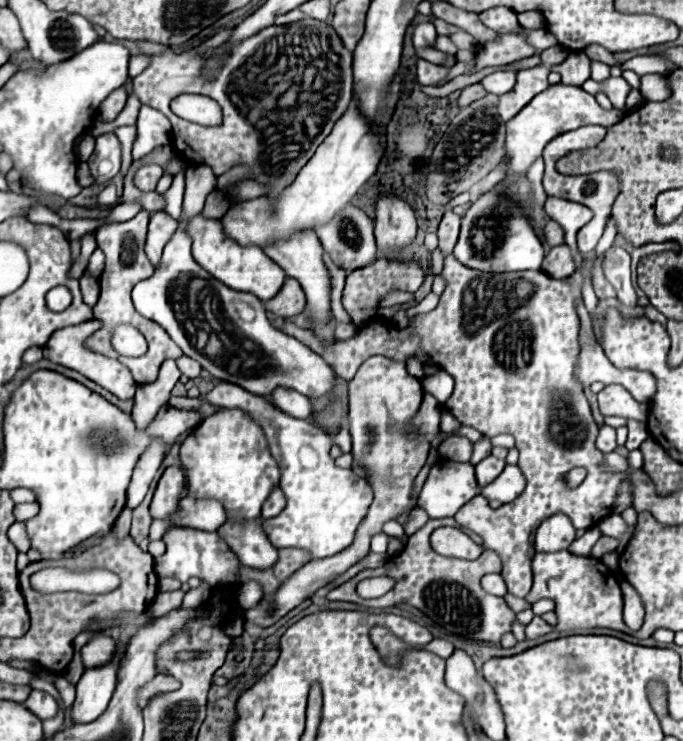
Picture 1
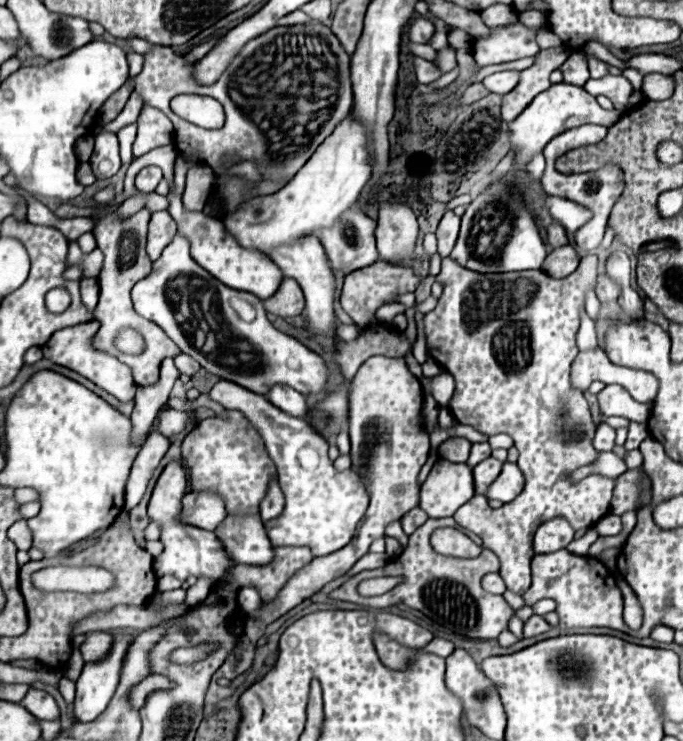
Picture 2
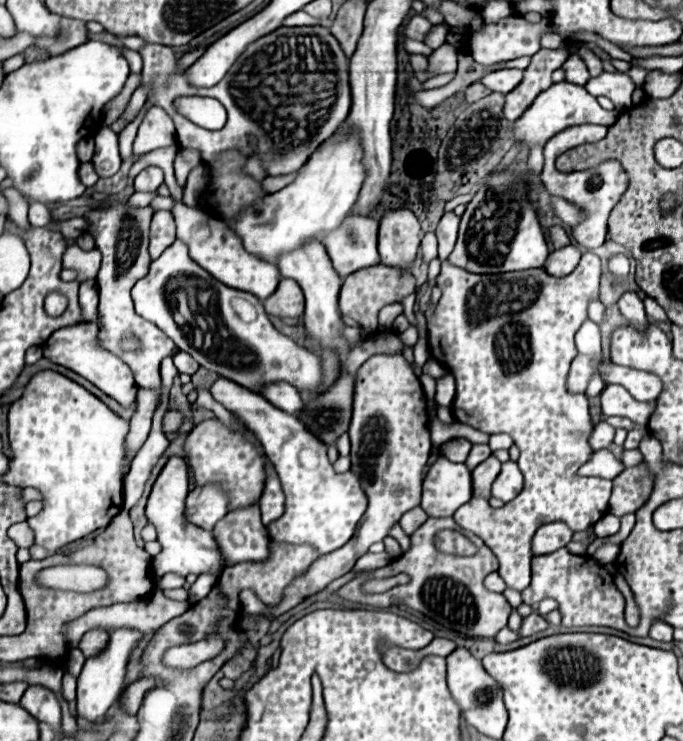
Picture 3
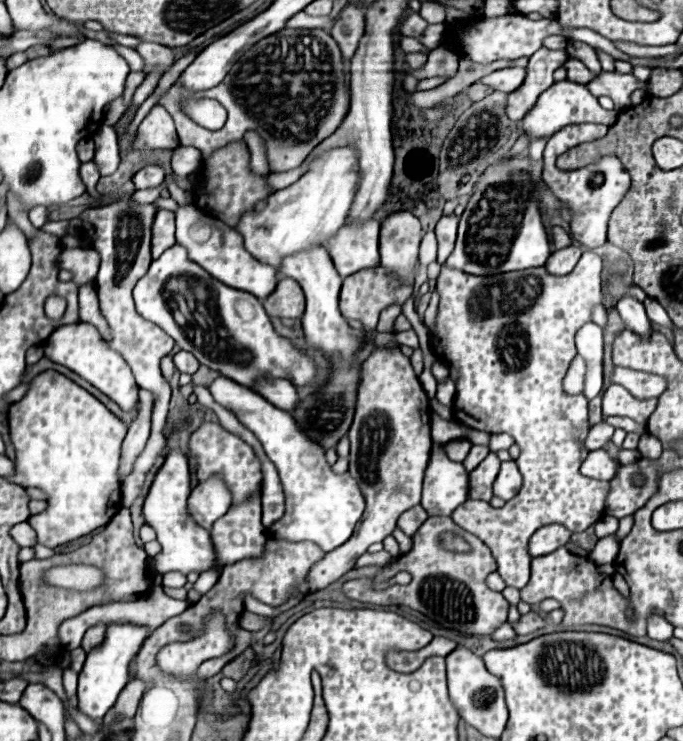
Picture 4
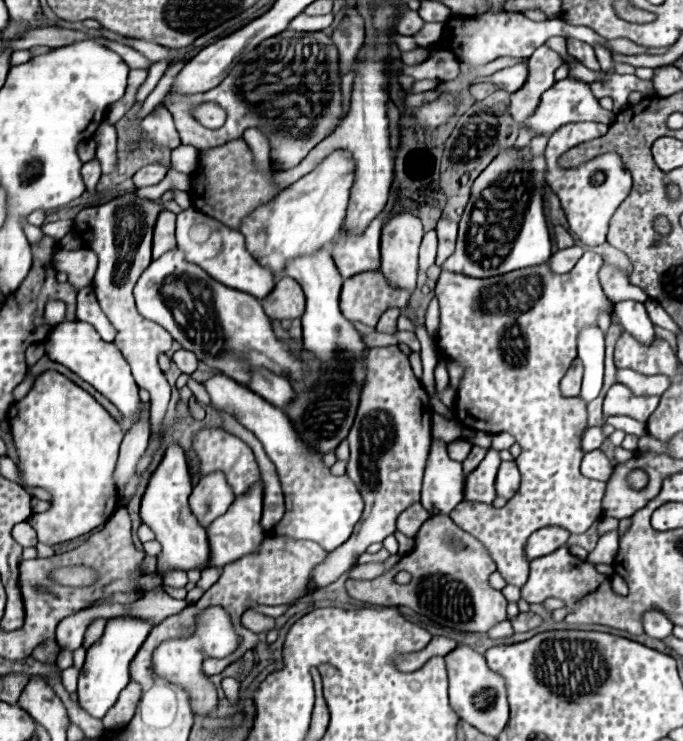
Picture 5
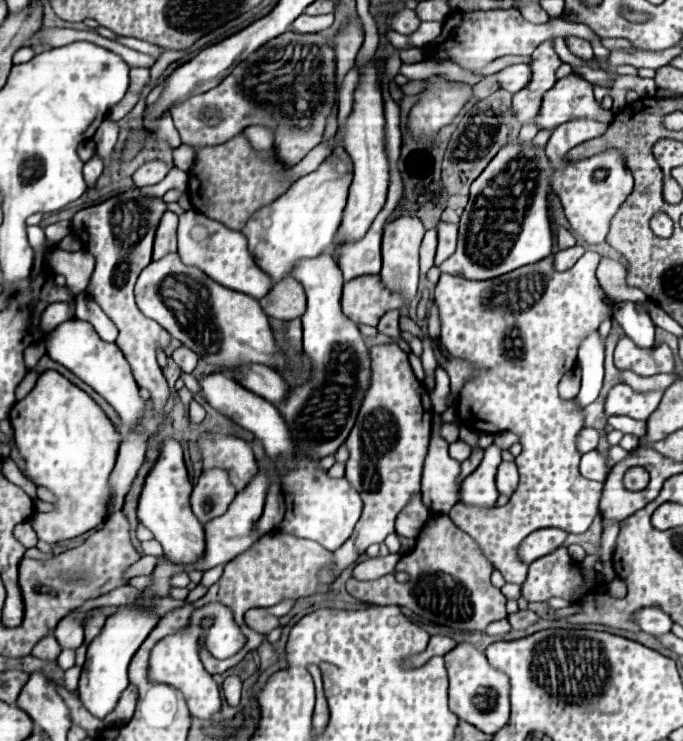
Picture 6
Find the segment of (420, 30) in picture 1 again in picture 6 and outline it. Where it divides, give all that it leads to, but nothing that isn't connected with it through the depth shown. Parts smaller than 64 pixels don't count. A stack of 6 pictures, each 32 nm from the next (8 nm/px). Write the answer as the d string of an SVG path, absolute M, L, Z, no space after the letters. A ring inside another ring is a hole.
M402 8L390 16L390 28L400 34L412 34L418 30L420 24L422 20L416 16L414 10L408 10L408 8Z

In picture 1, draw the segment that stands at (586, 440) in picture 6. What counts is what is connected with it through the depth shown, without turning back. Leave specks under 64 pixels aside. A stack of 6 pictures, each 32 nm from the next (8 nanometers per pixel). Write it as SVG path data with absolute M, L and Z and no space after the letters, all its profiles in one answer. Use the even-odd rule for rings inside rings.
M602 426L600 428L600 434L598 434L598 440L596 440L596 446L604 454L614 452L616 450L616 430L610 428L610 426Z

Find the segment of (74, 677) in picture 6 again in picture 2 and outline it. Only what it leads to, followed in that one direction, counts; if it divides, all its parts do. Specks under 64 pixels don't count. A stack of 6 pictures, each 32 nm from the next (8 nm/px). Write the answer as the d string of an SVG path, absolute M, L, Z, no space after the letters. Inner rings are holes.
M63 676L58 684L58 690L67 704L71 704L75 700L76 684L66 676Z

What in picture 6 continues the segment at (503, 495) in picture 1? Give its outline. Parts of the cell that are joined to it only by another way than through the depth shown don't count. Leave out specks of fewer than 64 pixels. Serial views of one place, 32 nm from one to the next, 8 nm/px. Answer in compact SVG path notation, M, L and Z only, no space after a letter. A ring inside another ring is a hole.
M502 462L496 474L496 488L504 496L512 496L518 488L518 468L514 462Z

